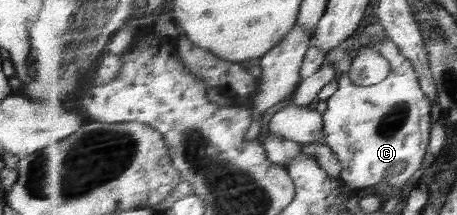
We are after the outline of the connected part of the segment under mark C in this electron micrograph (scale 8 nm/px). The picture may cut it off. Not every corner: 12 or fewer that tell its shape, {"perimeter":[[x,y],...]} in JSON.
{"perimeter":[[386,36],[386,82],[349,72],[325,143],[354,190],[412,184],[434,126],[414,62]]}

